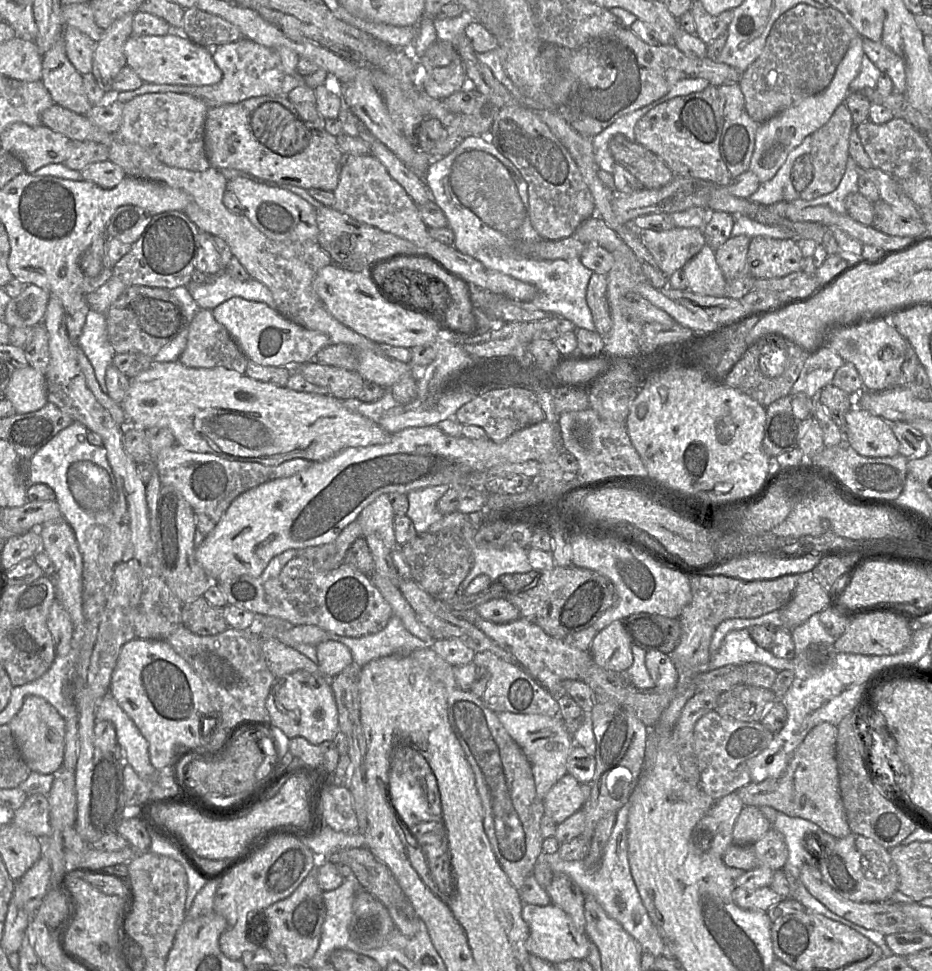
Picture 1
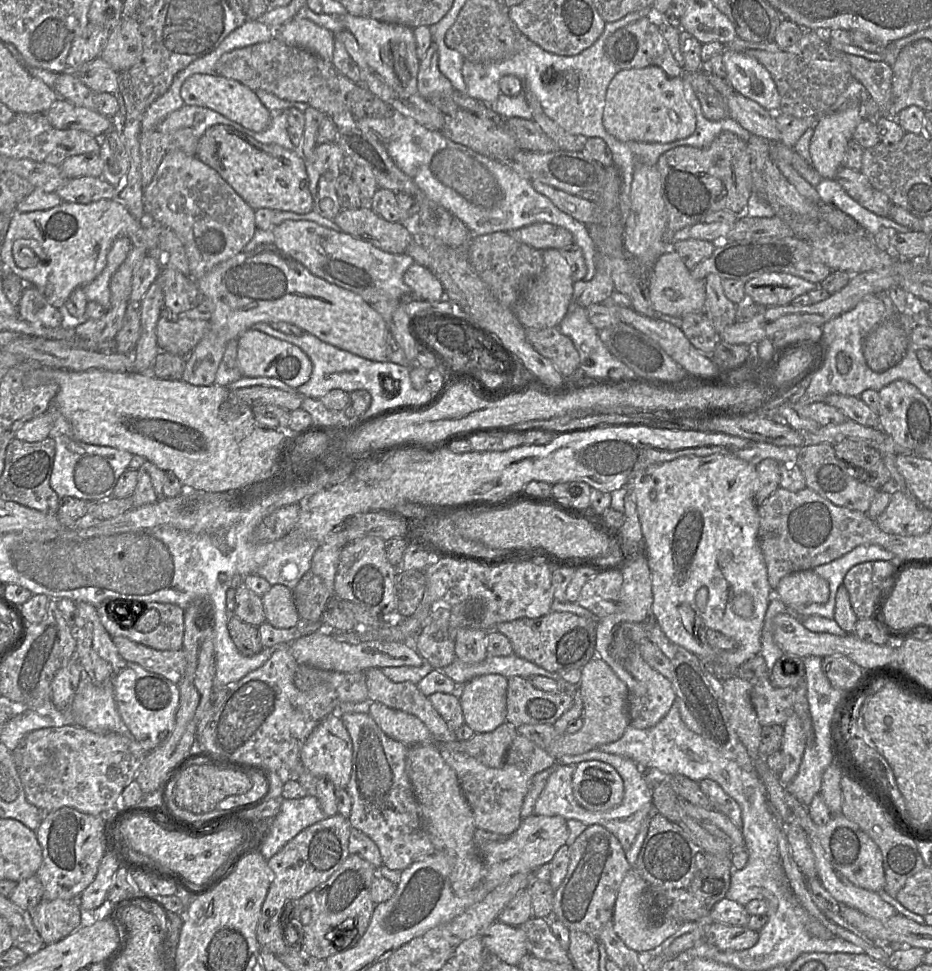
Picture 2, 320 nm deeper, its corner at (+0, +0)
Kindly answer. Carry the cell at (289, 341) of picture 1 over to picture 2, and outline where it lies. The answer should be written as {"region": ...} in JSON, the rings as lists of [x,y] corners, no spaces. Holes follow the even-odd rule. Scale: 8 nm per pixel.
{"region":[[[254,328],[243,332],[236,341],[238,364],[243,376],[275,378],[293,389],[298,389],[309,381],[312,374],[312,362],[296,345]]]}

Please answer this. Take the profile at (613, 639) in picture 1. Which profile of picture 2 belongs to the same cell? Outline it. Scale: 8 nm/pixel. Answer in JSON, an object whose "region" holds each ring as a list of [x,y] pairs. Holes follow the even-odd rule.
{"region":[[[732,454],[681,456],[670,461],[653,464],[639,472],[633,479],[633,490],[644,538],[644,552],[651,572],[652,608],[657,624],[669,640],[684,647],[699,659],[703,659],[708,664],[712,675],[721,681],[736,676],[737,668],[740,665],[759,654],[766,612],[774,597],[773,588],[768,582],[767,568],[759,542],[759,506],[755,501],[757,485],[757,466]]]}

